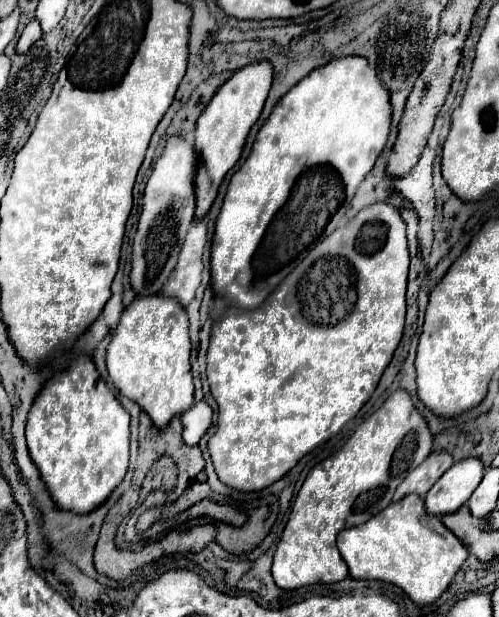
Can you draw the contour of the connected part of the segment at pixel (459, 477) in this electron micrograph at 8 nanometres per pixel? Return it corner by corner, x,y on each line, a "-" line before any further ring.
469,457
453,463
441,479
429,489
425,497
425,507
431,515
447,515
457,511
477,489
483,479
483,463
481,459

